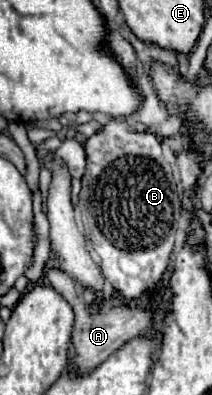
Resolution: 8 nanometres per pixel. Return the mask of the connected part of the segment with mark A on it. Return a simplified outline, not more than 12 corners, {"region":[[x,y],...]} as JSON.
{"region":[[59,268],[47,280],[75,312],[71,368],[95,370],[151,328],[141,306],[89,312]]}

